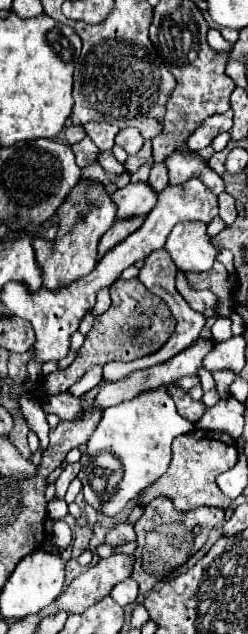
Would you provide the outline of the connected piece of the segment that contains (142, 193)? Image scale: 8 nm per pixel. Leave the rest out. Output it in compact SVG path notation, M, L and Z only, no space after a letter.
M129 183L123 189L117 189L111 195L111 201L117 205L117 217L137 217L137 215L147 215L155 203L157 203L157 193L147 185L147 183Z

